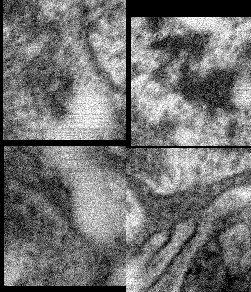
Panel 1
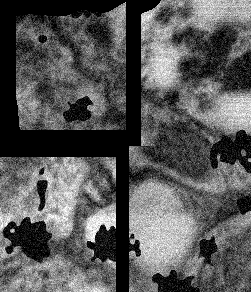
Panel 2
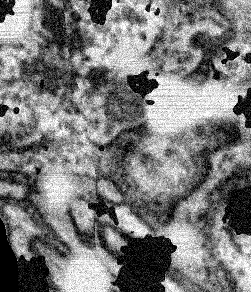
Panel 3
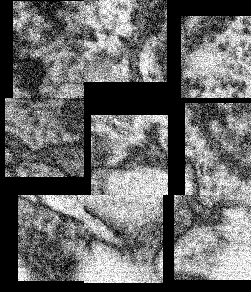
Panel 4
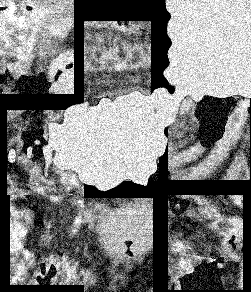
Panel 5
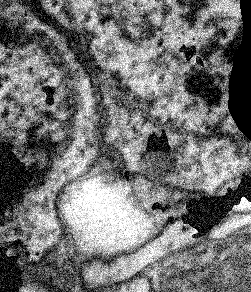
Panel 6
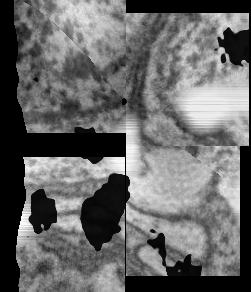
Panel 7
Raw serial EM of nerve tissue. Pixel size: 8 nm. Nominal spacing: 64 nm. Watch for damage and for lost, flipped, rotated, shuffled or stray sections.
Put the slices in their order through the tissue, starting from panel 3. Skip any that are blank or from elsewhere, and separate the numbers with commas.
3, 1, 5, 2, 4, 6, 7

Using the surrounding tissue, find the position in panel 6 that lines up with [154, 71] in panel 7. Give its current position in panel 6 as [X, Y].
[90, 96]

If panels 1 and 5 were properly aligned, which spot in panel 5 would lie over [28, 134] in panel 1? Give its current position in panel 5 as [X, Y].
[5, 29]

